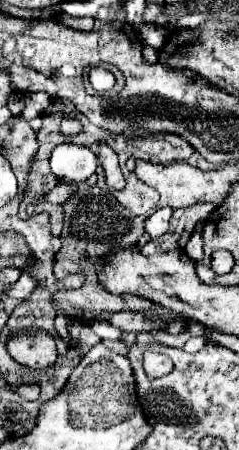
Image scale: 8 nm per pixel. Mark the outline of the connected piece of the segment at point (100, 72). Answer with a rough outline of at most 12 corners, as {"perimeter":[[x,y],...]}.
{"perimeter":[[103,68],[89,70],[89,82],[95,90],[115,86],[111,72]]}

